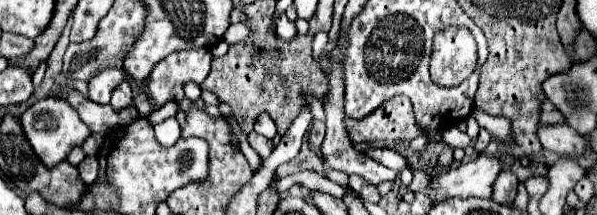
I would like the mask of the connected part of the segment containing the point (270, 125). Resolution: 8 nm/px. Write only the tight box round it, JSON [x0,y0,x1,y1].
[255,113,277,139]

